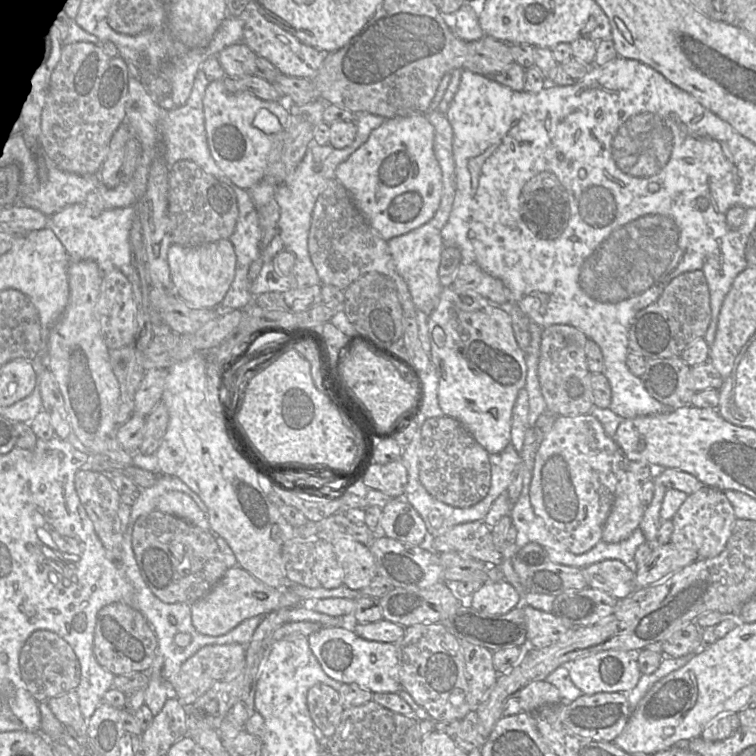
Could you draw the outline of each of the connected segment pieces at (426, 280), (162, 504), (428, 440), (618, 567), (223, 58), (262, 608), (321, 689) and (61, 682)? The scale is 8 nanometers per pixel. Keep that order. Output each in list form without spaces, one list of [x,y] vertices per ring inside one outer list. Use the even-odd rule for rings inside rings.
[[[447,184],[445,198],[441,196],[439,208],[427,223],[387,241],[396,270],[407,284],[415,308],[424,312],[427,316],[438,305],[440,294],[444,288],[441,286],[438,276],[443,250],[441,230],[449,218],[454,195],[455,185]]]
[[[169,491],[158,499],[157,510],[190,522],[199,528],[210,531],[208,517],[194,500],[179,491]]]
[[[443,415],[428,418],[421,428],[419,480],[434,498],[456,508],[480,502],[491,481],[489,453],[456,419]]]
[[[604,560],[582,569],[587,587],[623,599],[636,589],[635,573],[619,560]]]
[[[244,42],[221,50],[217,57],[227,76],[244,77],[254,75],[256,53]]]
[[[240,566],[228,568],[220,581],[200,600],[191,605],[194,628],[201,634],[221,636],[254,616],[265,616],[278,609],[282,589],[270,587]]]
[[[316,684],[308,690],[307,707],[321,739],[332,737],[344,710],[339,693],[326,684]]]
[[[36,630],[28,637],[19,654],[19,667],[27,690],[39,703],[76,690],[80,682],[80,664],[73,649],[49,630]]]

